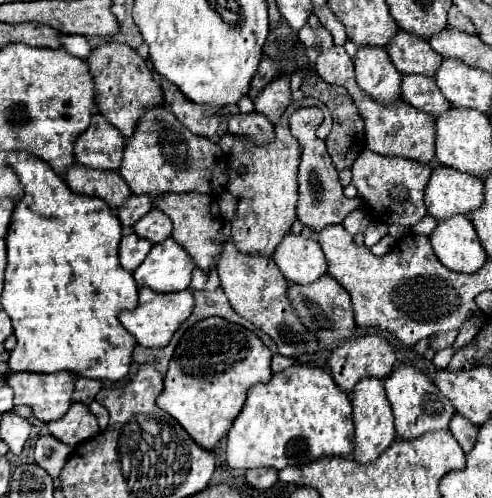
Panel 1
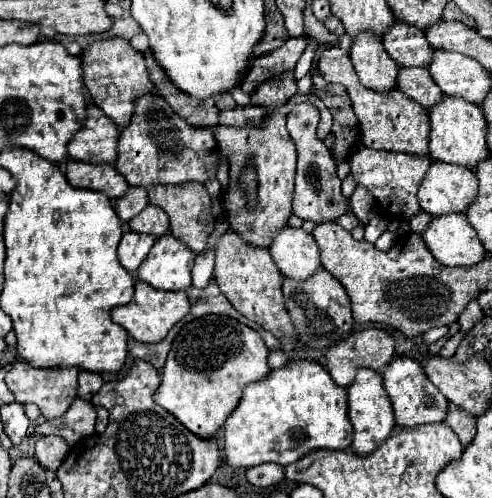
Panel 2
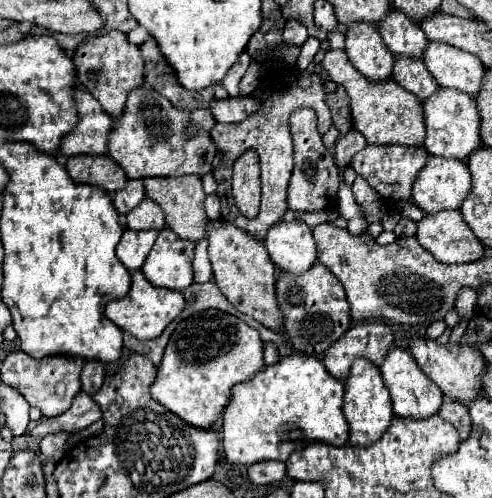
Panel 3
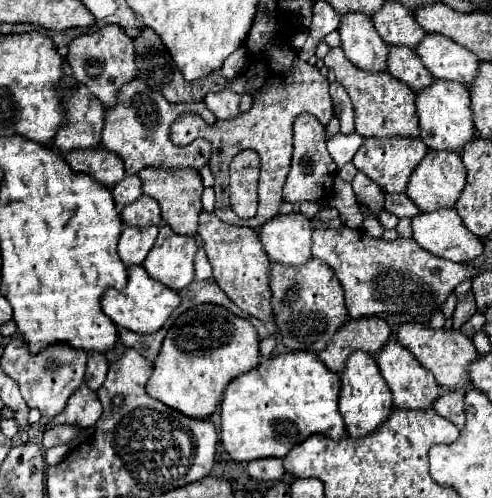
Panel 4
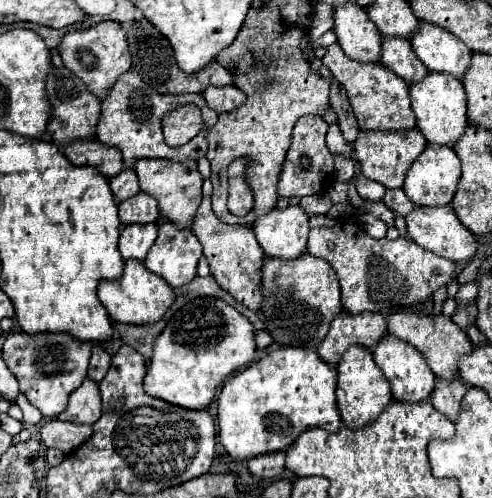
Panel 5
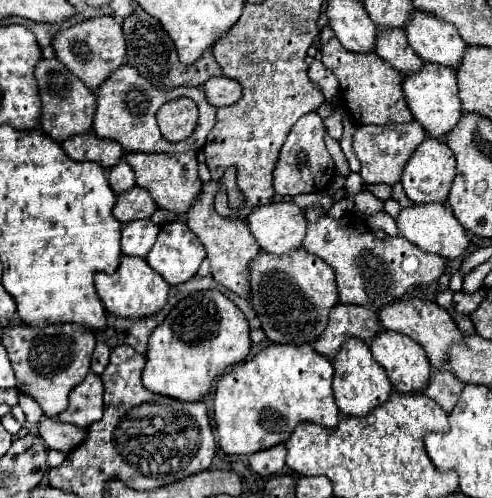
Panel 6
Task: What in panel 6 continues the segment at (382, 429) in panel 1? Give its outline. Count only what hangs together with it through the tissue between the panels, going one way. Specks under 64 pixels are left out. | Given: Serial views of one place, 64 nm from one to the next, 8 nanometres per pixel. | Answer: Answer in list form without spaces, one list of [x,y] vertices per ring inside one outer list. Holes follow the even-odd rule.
[[[356,336],[346,338],[342,348],[332,360],[334,364],[334,398],[342,414],[346,416],[364,416],[384,400],[388,400],[392,392],[392,384],[386,376],[386,370],[380,368],[380,364],[372,358],[370,348],[364,340],[358,340]]]

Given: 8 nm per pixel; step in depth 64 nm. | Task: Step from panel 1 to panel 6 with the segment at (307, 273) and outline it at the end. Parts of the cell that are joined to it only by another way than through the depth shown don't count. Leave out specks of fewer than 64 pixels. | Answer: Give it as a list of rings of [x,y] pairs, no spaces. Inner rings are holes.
[[[294,202],[260,204],[248,216],[248,230],[264,252],[288,254],[302,244],[306,218]]]

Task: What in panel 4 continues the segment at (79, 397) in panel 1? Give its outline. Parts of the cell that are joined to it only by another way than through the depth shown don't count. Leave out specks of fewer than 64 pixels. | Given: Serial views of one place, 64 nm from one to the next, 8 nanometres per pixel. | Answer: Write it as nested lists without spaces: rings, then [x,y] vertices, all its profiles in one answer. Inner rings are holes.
[[[92,352],[90,358],[88,358],[86,384],[88,384],[92,390],[98,390],[100,384],[104,382],[104,378],[106,378],[106,372],[108,372],[108,360],[106,360],[106,356],[100,354],[100,352]]]

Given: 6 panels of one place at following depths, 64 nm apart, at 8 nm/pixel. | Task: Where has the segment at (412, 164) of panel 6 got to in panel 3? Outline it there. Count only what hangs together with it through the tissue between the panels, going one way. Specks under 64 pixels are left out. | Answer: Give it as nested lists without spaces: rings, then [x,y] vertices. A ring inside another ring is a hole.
[[[432,154],[412,184],[412,200],[426,214],[456,210],[470,186],[470,172],[464,162]]]

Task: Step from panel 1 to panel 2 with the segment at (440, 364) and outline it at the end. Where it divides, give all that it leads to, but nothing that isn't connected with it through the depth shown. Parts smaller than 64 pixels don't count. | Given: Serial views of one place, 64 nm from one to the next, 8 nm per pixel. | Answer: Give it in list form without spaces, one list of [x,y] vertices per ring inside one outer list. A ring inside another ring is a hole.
[[[458,330],[458,332],[446,342],[446,346],[440,350],[440,356],[452,356],[452,354],[456,352],[456,348],[458,348],[458,344],[460,344],[462,338],[464,338],[464,334],[462,334],[462,330]]]

